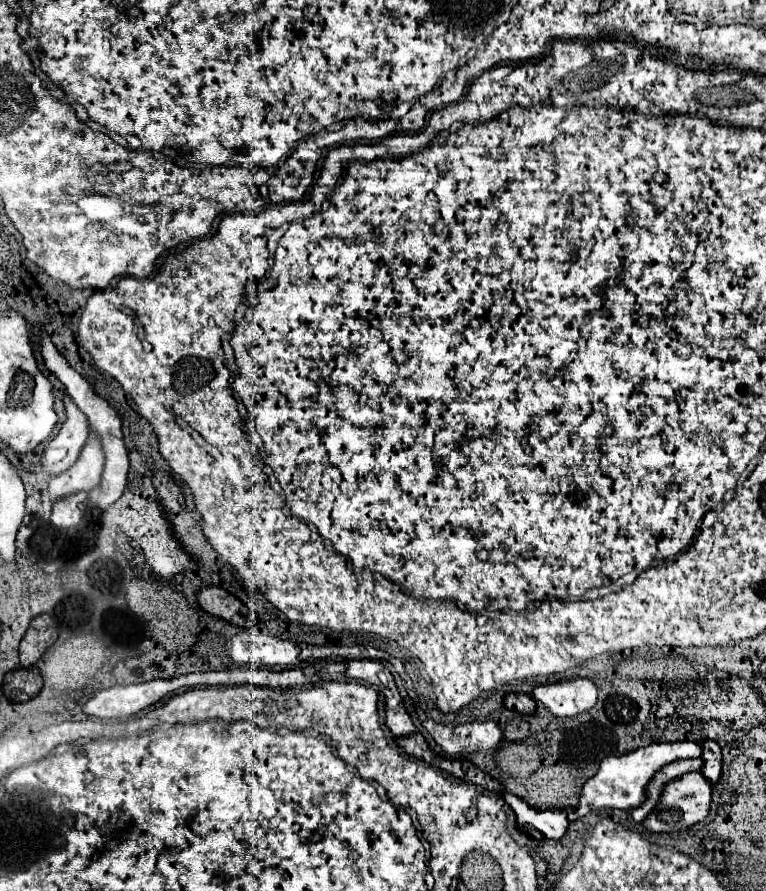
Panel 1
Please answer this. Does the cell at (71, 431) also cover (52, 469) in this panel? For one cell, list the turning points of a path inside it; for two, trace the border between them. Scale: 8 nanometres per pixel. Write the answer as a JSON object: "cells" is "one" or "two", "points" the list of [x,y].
{"cells":"one","points":[[74,448],[64,465]]}

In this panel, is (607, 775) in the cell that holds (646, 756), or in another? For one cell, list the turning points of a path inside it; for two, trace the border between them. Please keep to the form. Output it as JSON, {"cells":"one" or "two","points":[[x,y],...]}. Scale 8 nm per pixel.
{"cells":"one","points":[[628,768]]}

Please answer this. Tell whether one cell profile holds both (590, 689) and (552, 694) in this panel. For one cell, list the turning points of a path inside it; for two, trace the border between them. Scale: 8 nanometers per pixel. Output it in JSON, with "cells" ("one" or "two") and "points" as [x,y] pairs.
{"cells":"one","points":[[571,691]]}

